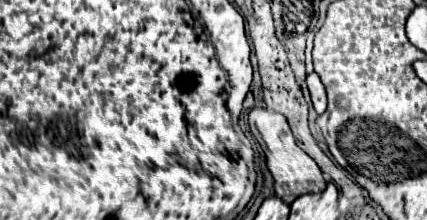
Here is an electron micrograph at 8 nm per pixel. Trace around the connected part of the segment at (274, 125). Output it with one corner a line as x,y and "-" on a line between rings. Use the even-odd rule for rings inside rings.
254,108
250,112
250,122
258,130
262,142
268,148
266,162
268,162
268,170
274,176
274,190
278,198
282,198
286,204
292,204
302,194
320,194
326,188
320,166
296,144
292,130
288,126
288,120
282,114
270,112
266,108

